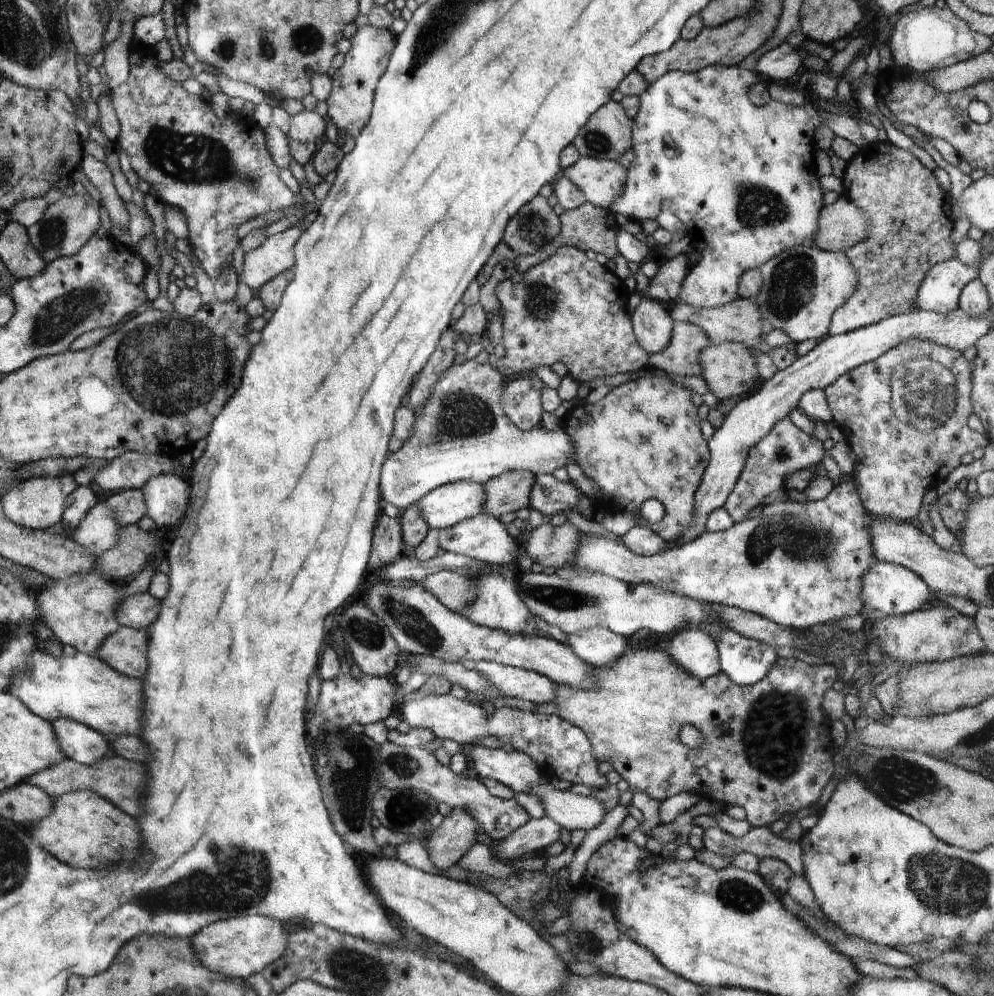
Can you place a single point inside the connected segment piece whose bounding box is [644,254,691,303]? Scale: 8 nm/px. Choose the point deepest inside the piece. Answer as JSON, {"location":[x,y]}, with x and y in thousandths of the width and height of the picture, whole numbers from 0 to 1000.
{"location":[669,287]}

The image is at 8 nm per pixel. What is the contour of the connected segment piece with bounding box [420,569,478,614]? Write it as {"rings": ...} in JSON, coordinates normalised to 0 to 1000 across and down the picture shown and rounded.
{"rings":[[[446,571],[429,578],[423,586],[453,612],[465,616],[465,612],[479,600],[481,590],[477,584],[477,579]]]}

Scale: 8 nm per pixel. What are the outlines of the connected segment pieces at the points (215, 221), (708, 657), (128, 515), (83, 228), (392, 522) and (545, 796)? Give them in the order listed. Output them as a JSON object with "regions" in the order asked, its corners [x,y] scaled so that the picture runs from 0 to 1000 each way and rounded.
{"regions":[[[[132,52],[130,76],[125,84],[111,90],[115,112],[119,118],[122,135],[118,146],[127,152],[133,171],[141,181],[146,181],[159,195],[157,199],[165,206],[176,208],[187,217],[190,231],[188,241],[201,269],[215,281],[227,267],[233,267],[233,257],[242,240],[239,229],[258,217],[285,212],[284,215],[300,215],[309,206],[301,203],[300,194],[294,193],[282,181],[281,167],[274,163],[268,153],[268,141],[264,131],[241,133],[229,118],[219,118],[201,96],[191,96],[183,83],[172,80],[159,68],[153,56]]],[[[702,631],[683,634],[670,655],[693,679],[708,683],[725,674],[721,645]]],[[[143,491],[125,492],[105,502],[121,529],[137,526],[147,517]]],[[[97,196],[62,197],[54,204],[48,205],[46,213],[32,228],[27,230],[30,243],[42,261],[50,264],[61,258],[74,258],[86,248],[101,228],[102,203],[94,200]]],[[[382,516],[378,532],[376,532],[374,556],[372,556],[372,564],[370,564],[372,574],[375,576],[392,568],[396,561],[405,556],[405,553],[401,519],[395,520],[388,516]]],[[[552,786],[539,788],[534,792],[533,796],[541,798],[541,801],[548,809],[549,819],[557,822],[565,831],[594,833],[608,823],[608,811],[606,807],[597,798],[591,800],[580,798],[574,794],[558,793]]]]}

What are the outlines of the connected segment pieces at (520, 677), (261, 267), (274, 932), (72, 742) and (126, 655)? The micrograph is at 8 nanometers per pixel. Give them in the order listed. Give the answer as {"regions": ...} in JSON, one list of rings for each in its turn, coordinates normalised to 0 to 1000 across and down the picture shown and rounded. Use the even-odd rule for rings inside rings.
{"regions":[[[[481,663],[478,665],[477,673],[493,682],[505,699],[525,701],[531,705],[545,707],[557,704],[560,698],[560,687],[557,684],[525,670]]],[[[308,216],[307,219],[304,227],[295,227],[276,235],[260,249],[246,255],[243,275],[239,281],[243,281],[253,291],[260,291],[287,271],[294,270],[298,265],[298,245],[306,229],[318,221],[318,216]]],[[[252,919],[247,922],[235,921],[224,925],[217,925],[206,930],[193,942],[197,958],[201,958],[205,970],[211,974],[230,981],[247,983],[258,977],[263,977],[267,970],[279,965],[287,958],[291,937],[284,931],[284,927],[277,922],[266,919]]],[[[60,721],[53,729],[65,758],[86,768],[97,768],[112,755],[111,742],[94,731],[70,722]]],[[[120,629],[119,633],[103,645],[97,661],[129,681],[145,681],[149,673],[147,653],[150,641],[148,634]]]]}

